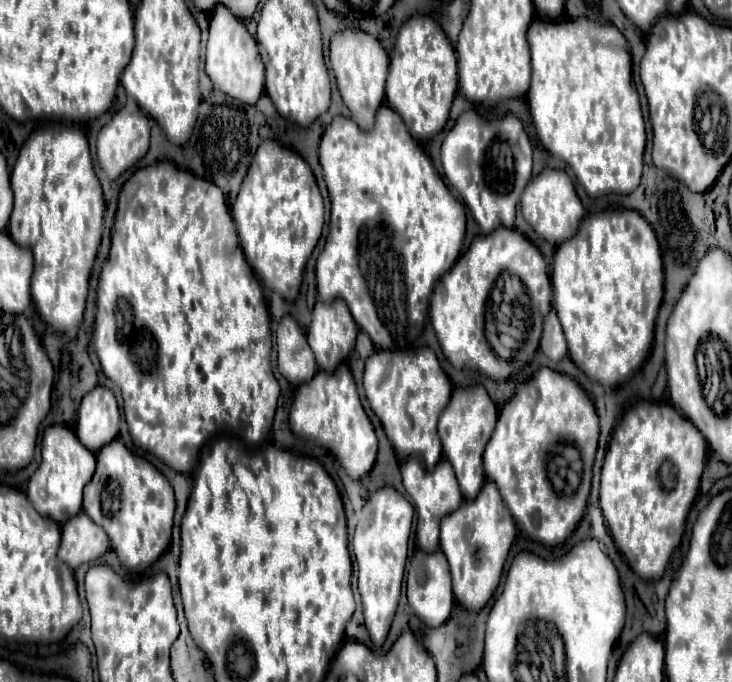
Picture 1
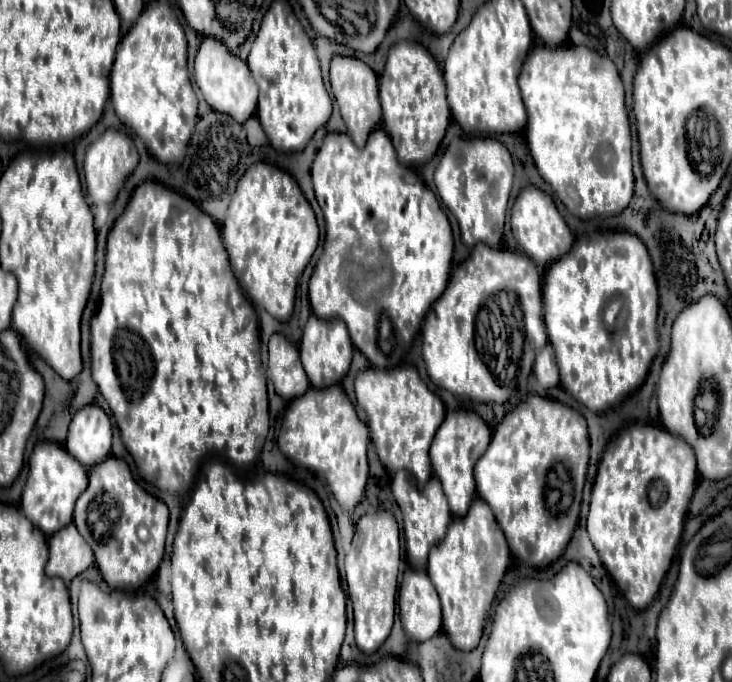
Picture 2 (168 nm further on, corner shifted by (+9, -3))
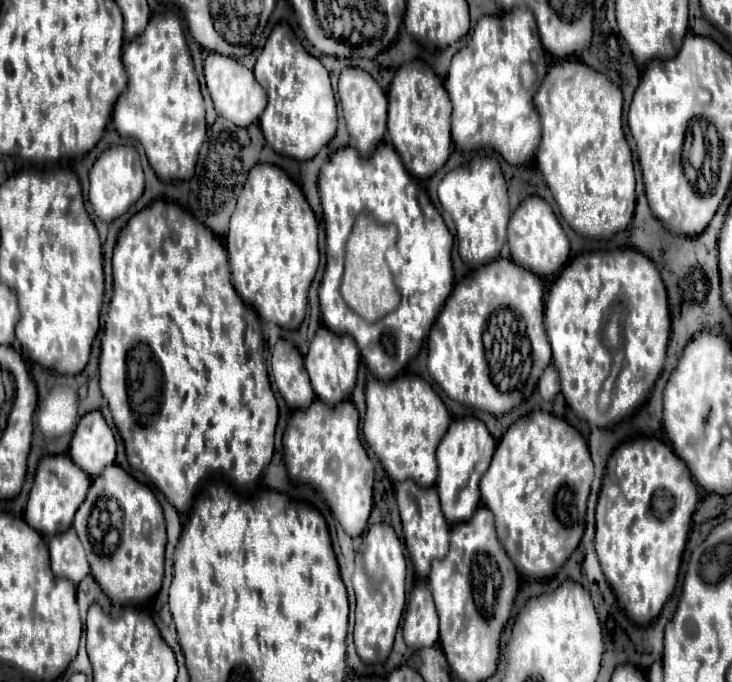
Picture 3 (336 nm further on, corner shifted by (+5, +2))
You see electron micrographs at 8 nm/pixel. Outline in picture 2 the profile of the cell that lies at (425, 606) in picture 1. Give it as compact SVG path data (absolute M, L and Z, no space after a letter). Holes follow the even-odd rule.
M405 570L399 590L399 618L413 642L425 642L441 630L439 596L425 570Z

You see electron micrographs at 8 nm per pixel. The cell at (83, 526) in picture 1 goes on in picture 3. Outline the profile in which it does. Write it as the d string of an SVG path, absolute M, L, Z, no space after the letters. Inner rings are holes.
M73 527L67 529L67 533L49 537L47 545L51 553L51 569L57 577L65 577L77 585L85 575L91 573L85 549Z

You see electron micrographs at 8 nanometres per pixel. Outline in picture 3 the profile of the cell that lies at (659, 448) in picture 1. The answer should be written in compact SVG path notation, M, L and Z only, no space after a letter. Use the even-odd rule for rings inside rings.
M639 437L619 445L611 453L595 511L595 549L613 593L637 625L651 623L675 589L681 555L689 537L691 515L695 511L697 501L699 491L697 485L693 485L691 471L687 469L687 465L683 465L683 461L679 461L679 457L675 457L675 451L667 443L659 439Z

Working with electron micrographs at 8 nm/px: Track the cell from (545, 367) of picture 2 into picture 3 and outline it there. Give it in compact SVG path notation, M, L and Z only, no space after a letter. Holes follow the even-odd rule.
M553 363L543 371L543 377L539 379L539 393L545 401L551 401L559 393L559 373L555 373Z

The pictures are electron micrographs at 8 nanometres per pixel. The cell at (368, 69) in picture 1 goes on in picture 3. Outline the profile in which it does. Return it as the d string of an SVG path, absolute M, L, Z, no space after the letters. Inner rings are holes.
M345 67L339 75L339 97L343 105L343 117L347 123L347 131L351 133L357 151L363 157L369 157L377 143L383 141L387 129L387 97L379 83L359 67Z

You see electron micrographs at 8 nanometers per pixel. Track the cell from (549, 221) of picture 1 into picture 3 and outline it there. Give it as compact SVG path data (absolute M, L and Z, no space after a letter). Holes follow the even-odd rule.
M529 195L525 201L519 203L515 213L511 215L509 221L509 247L511 247L511 257L517 265L523 265L525 269L537 273L539 277L551 277L561 271L561 267L569 259L569 239L555 217L551 205L541 199L539 195Z

